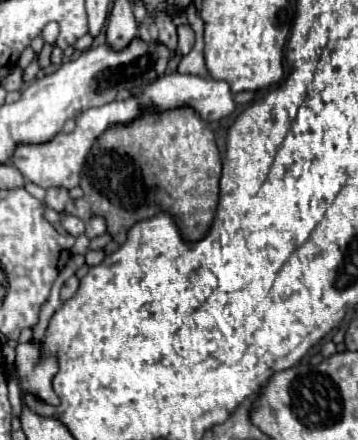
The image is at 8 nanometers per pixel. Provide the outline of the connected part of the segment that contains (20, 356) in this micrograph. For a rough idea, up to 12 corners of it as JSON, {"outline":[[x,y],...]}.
{"outline":[[16,346],[22,394],[58,404],[52,378],[56,358],[42,358],[40,346]]}

